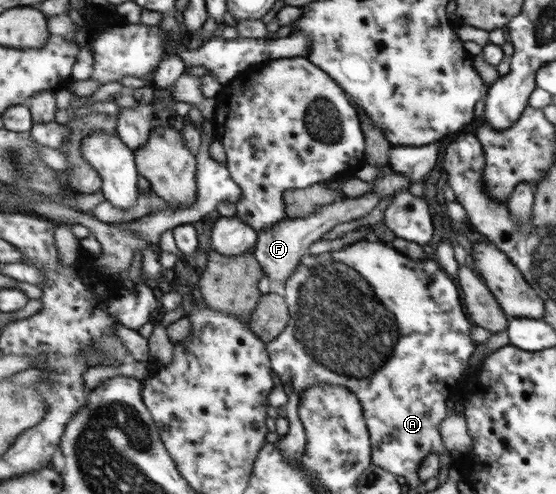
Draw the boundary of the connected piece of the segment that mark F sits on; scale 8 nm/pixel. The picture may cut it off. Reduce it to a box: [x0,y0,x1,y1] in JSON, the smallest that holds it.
[253,170,410,282]

